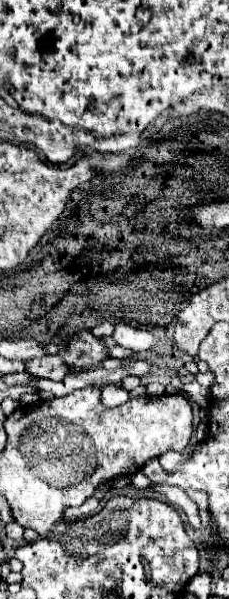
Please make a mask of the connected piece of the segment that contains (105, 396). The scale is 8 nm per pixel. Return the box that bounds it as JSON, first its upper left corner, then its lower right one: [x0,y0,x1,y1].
[102,385,130,407]

